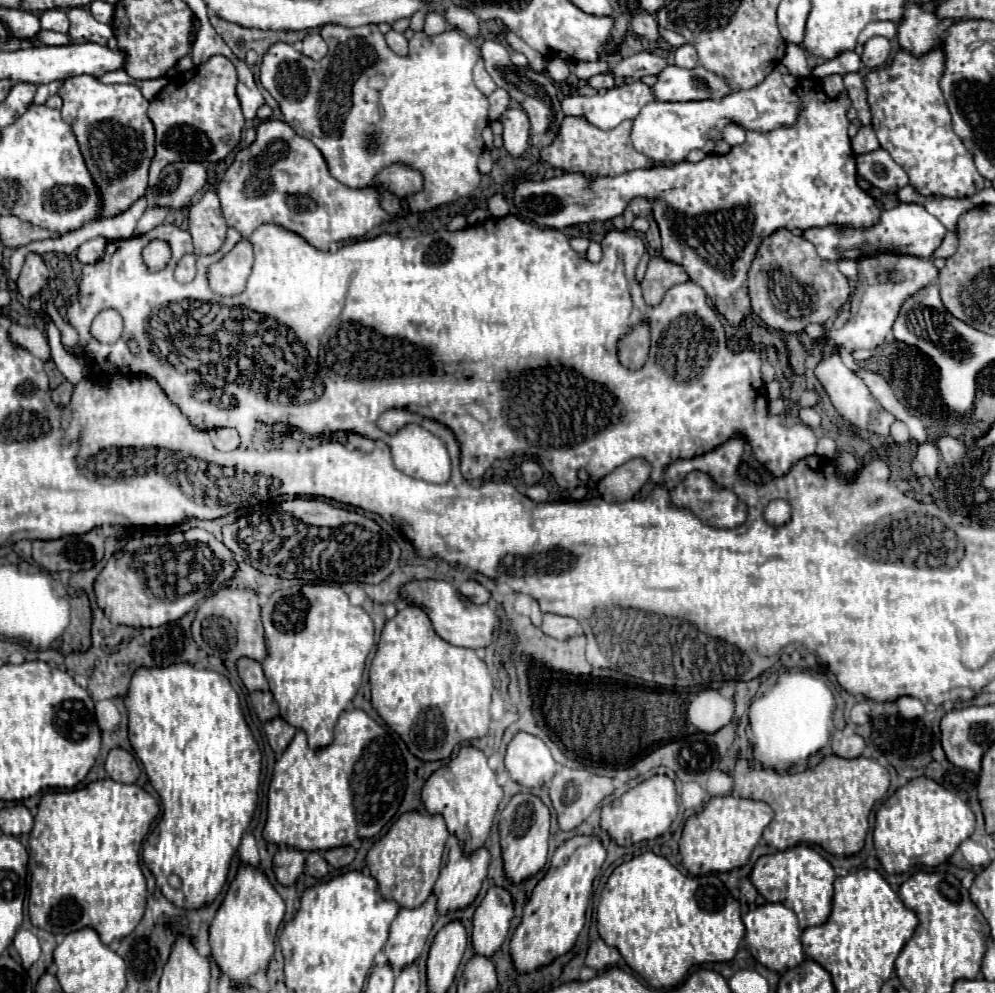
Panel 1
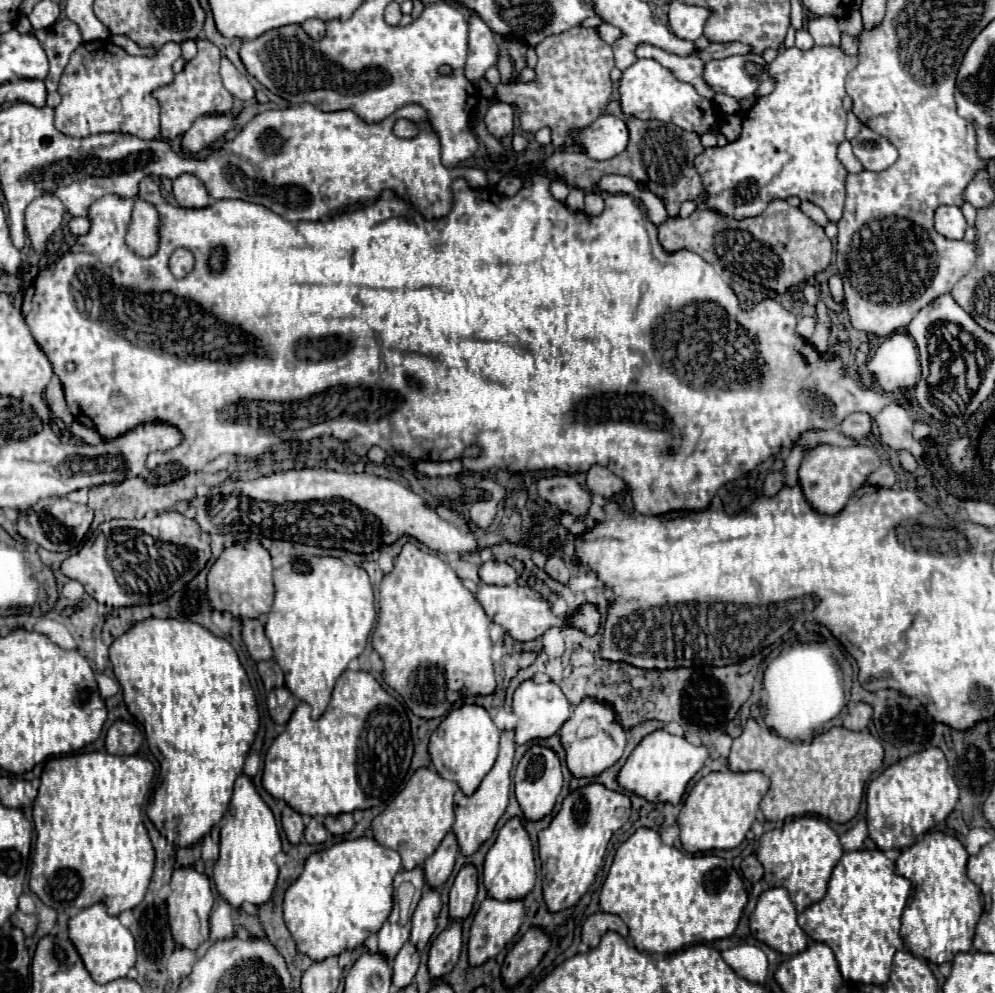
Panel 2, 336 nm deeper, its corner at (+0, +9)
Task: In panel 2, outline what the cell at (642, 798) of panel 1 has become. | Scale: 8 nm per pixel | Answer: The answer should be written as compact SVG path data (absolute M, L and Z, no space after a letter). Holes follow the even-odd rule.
M655 730L635 746L625 766L621 768L617 780L625 790L635 792L637 796L649 802L679 804L687 788L687 782L703 768L707 758L709 758L707 746L693 746L683 736L673 736L667 730Z

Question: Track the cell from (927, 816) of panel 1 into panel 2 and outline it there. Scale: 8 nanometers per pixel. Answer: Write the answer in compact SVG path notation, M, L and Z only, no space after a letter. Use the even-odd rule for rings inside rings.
M927 748L915 752L889 768L885 768L867 786L867 828L869 838L879 850L909 848L913 838L921 838L931 828L941 824L955 808L959 800L959 788L949 772L943 750Z

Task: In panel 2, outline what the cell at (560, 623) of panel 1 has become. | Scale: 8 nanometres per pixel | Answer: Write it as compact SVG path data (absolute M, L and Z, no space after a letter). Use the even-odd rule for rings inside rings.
M549 556L547 558L547 564L545 564L545 572L551 576L551 578L555 578L555 580L559 580L559 582L569 582L569 570L567 570L567 566L565 566L565 562L559 558L559 556Z

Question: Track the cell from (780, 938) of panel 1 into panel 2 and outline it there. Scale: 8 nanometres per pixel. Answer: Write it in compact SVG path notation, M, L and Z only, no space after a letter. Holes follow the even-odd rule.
M769 888L759 896L755 912L751 914L751 934L759 942L771 946L773 950L777 950L779 954L785 954L785 956L803 952L809 942L809 936L797 924L797 912L795 912L795 906L789 898L789 892L785 892L785 888Z

